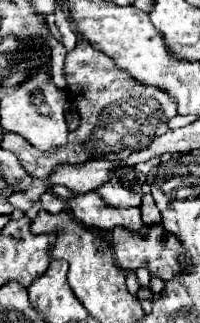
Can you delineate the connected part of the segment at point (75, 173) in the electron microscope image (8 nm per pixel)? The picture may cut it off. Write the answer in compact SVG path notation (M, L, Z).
M91 160L79 166L57 166L49 178L51 186L53 184L63 184L69 190L83 194L97 190L105 180L109 180L109 160Z

